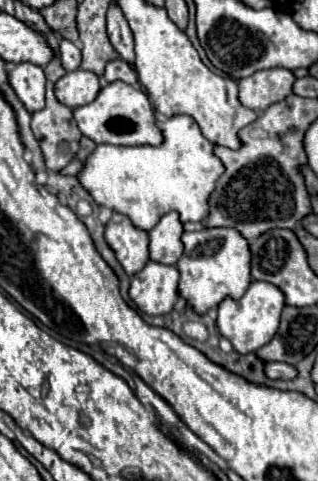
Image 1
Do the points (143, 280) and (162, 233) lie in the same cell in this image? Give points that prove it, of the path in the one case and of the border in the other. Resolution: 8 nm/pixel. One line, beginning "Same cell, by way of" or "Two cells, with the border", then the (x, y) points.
Two cells, with the border (149, 260), (155, 261), (156, 263), (163, 263), (164, 265), (176, 266)

